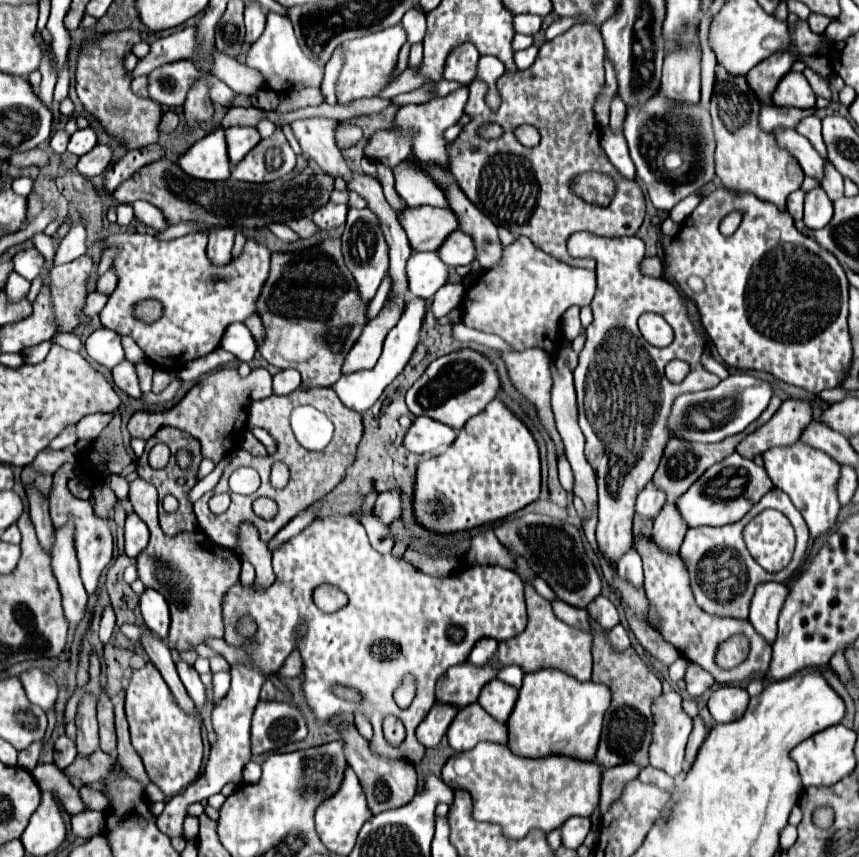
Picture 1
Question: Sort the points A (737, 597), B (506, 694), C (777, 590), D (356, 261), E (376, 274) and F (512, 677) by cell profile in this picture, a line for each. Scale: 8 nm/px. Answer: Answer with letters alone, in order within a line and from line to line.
A
B
C
D E
F

